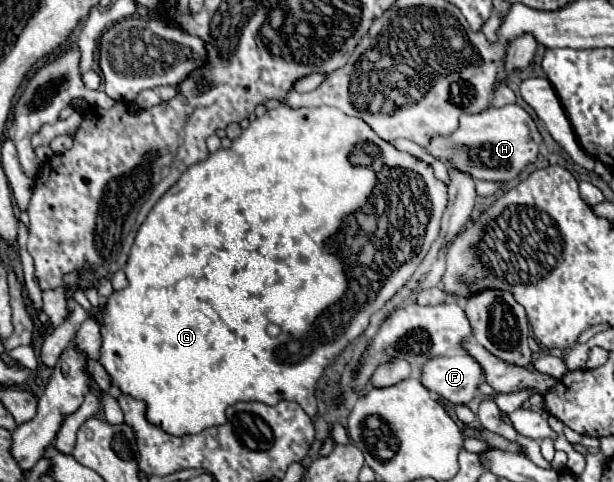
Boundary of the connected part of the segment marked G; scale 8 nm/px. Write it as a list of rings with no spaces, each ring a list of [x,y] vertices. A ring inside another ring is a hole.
[[[281,105],[281,107],[277,107],[277,109],[269,109],[263,117],[257,117],[257,119],[231,143],[229,149],[219,149],[219,151],[211,153],[209,159],[191,165],[191,167],[179,177],[179,181],[177,181],[177,183],[155,203],[155,207],[149,211],[145,223],[143,223],[143,225],[139,227],[139,231],[137,231],[135,243],[133,243],[131,253],[129,253],[129,261],[127,261],[127,279],[129,279],[129,285],[127,285],[125,289],[121,289],[121,291],[115,291],[115,293],[107,299],[107,309],[105,309],[105,313],[103,313],[105,325],[101,327],[101,337],[103,337],[101,365],[103,365],[103,367],[107,369],[107,373],[111,375],[111,383],[117,385],[123,393],[127,393],[127,395],[131,395],[131,397],[135,397],[135,399],[147,401],[147,419],[149,419],[149,423],[159,425],[163,431],[167,431],[167,433],[171,433],[171,435],[201,433],[201,431],[207,429],[207,427],[223,425],[223,423],[225,423],[225,411],[227,411],[227,407],[233,405],[233,403],[237,403],[237,401],[259,401],[259,403],[265,403],[265,405],[275,405],[275,403],[279,403],[281,399],[297,401],[309,417],[315,417],[315,415],[317,415],[315,385],[317,385],[319,377],[323,375],[325,367],[327,367],[329,363],[333,363],[335,357],[341,355],[341,351],[343,351],[353,339],[357,339],[357,337],[367,329],[369,317],[371,317],[377,309],[381,309],[381,307],[409,281],[409,277],[415,273],[417,265],[423,261],[423,257],[427,255],[431,243],[433,243],[433,241],[437,239],[437,235],[439,235],[439,221],[441,221],[441,215],[443,215],[445,205],[447,205],[447,185],[445,185],[443,181],[439,181],[439,179],[433,175],[433,169],[431,169],[423,159],[419,159],[419,157],[415,157],[415,155],[411,155],[411,153],[399,151],[399,149],[395,149],[391,143],[383,141],[379,135],[375,135],[375,131],[373,131],[363,119],[359,119],[359,117],[349,117],[349,115],[341,113],[341,111],[335,109],[335,107],[299,107],[299,109],[293,109],[293,107],[289,107],[289,105]],[[377,183],[381,183],[381,189],[385,189],[383,185],[391,185],[391,191],[393,191],[393,193],[391,193],[391,199],[389,199],[387,203],[383,203],[379,229],[375,229],[375,233],[371,233],[371,235],[373,235],[371,239],[361,239],[361,237],[357,237],[357,235],[367,235],[367,233],[361,233],[361,231],[355,233],[353,229],[349,229],[349,221],[347,221],[347,219],[349,219],[349,215],[355,215],[359,209],[363,209],[363,207],[369,203],[369,199],[371,199],[373,189],[377,187]],[[271,323],[281,329],[281,333],[279,333],[277,337],[269,337],[269,335],[267,335],[267,327],[269,327]]]

